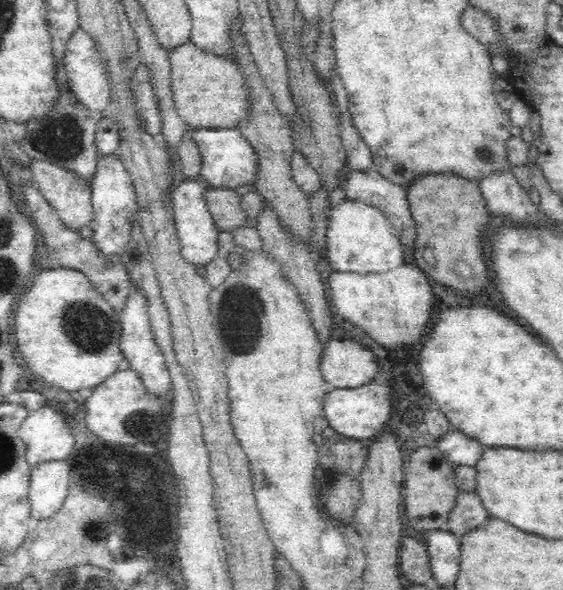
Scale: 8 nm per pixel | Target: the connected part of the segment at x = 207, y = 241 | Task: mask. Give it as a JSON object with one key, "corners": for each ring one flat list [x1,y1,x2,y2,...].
{"corners":[[197,177,195,181,183,181,183,183,179,183,171,191,173,193,171,209,175,213,175,231,177,231,177,239,179,239,179,247,181,247,179,255,181,255,181,259,187,265,193,265,193,267,199,267,199,265,205,267,219,253,219,247,217,247,217,233,219,233,219,229,215,227,211,215,207,213,205,201,201,199,203,197,201,193,203,193,205,187,211,187,211,185]]}

